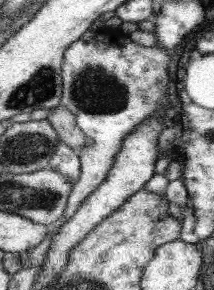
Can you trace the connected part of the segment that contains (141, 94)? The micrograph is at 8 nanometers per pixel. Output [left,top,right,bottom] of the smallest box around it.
[29,26,170,267]

